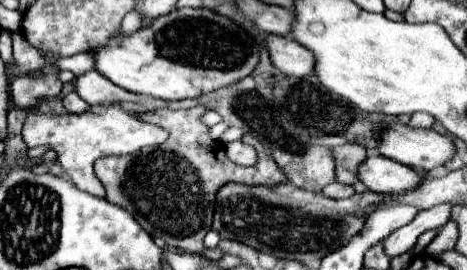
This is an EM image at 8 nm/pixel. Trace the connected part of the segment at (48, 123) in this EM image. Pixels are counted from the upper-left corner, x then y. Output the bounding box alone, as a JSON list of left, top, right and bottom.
[23,104,167,198]

